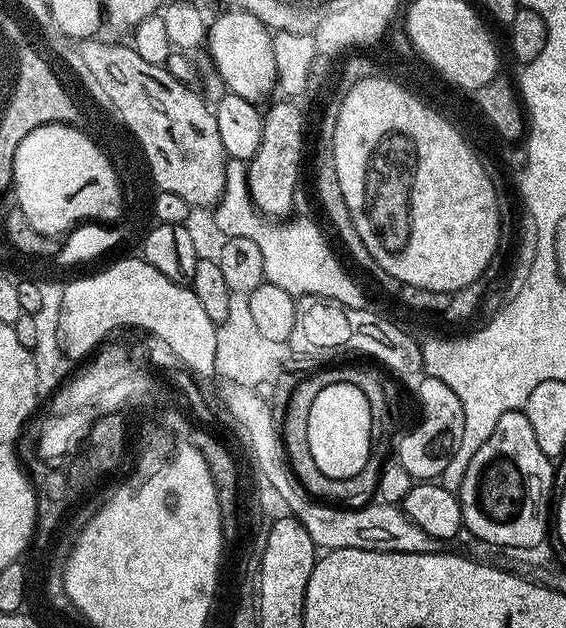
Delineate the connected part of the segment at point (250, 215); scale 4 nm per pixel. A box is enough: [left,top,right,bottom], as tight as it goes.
[212,159,368,308]

